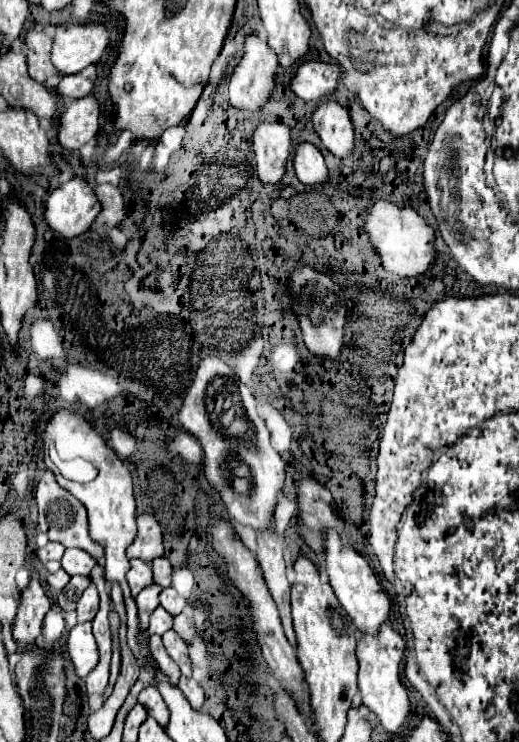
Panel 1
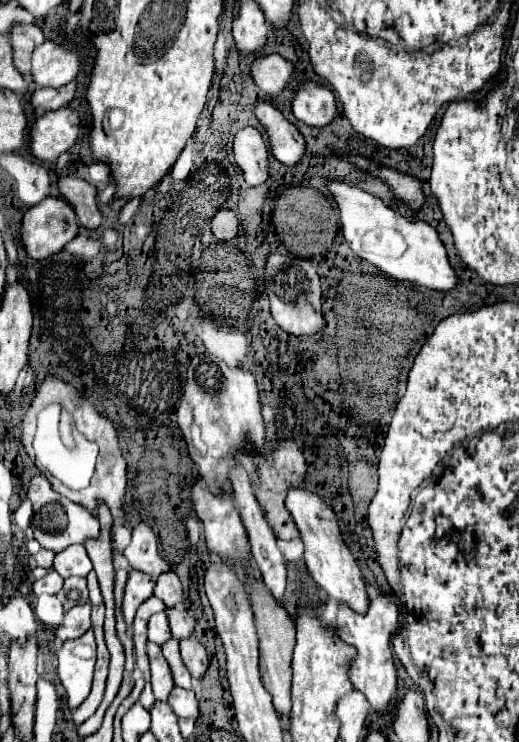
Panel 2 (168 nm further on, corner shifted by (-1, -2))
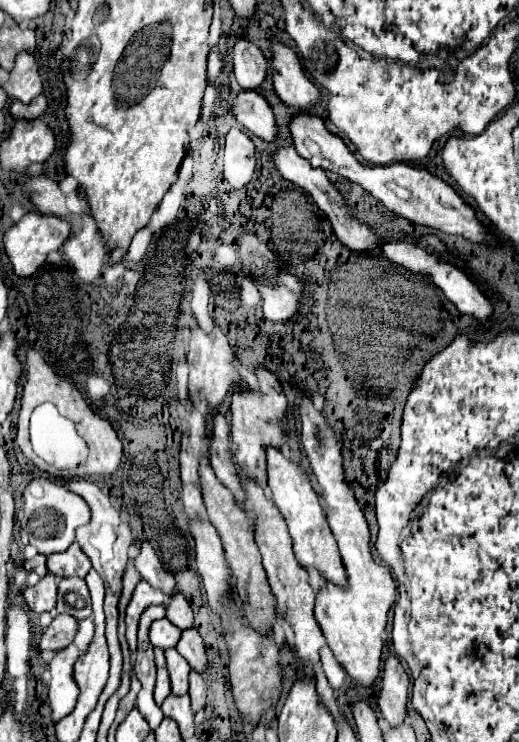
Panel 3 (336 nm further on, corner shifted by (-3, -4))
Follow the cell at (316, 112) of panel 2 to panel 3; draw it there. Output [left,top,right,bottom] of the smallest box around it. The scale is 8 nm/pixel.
[270,39,320,111]

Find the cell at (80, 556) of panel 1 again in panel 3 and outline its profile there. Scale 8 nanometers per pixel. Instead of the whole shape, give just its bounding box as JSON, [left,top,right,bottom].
[46,543,90,577]

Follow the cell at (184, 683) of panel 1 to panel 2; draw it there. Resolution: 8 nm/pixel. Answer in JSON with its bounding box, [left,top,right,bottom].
[168,687,198,719]

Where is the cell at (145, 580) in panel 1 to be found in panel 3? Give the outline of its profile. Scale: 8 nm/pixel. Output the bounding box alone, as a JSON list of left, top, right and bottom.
[126,581,168,653]

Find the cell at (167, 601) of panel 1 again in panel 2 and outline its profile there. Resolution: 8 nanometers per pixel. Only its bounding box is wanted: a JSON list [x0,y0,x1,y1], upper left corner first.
[166,607,196,639]

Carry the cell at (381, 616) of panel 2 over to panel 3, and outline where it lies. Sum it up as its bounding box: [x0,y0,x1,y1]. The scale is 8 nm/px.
[298,407,396,685]

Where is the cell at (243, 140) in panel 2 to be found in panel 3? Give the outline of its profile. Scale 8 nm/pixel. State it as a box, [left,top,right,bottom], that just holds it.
[224,129,256,189]

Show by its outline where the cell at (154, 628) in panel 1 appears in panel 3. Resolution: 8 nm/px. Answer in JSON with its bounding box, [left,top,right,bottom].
[150,619,182,649]

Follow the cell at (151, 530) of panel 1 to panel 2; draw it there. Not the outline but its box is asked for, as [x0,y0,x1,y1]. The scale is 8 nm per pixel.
[124,521,170,577]

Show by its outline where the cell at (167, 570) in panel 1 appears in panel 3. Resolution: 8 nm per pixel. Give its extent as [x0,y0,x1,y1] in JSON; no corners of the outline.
[166,593,194,631]

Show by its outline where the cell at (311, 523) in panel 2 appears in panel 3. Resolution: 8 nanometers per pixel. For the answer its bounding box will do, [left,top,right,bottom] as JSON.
[266,447,346,585]

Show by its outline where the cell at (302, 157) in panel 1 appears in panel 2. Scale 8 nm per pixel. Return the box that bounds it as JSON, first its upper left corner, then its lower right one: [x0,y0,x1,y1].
[254,101,306,167]

